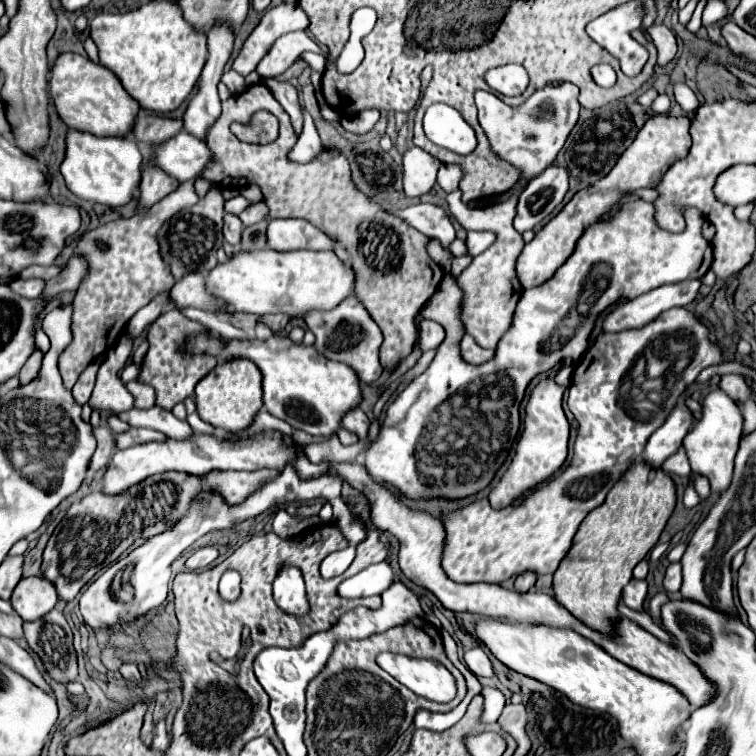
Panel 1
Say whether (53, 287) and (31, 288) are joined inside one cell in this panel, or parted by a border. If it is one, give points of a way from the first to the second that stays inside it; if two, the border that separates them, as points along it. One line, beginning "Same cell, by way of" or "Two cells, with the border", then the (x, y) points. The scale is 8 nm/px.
Two cells, with the border (39, 299), (41, 293), (44, 291), (45, 281)

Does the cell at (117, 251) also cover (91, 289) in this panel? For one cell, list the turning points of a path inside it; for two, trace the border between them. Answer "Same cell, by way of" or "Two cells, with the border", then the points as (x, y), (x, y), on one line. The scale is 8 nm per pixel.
Same cell, by way of (96, 279)

